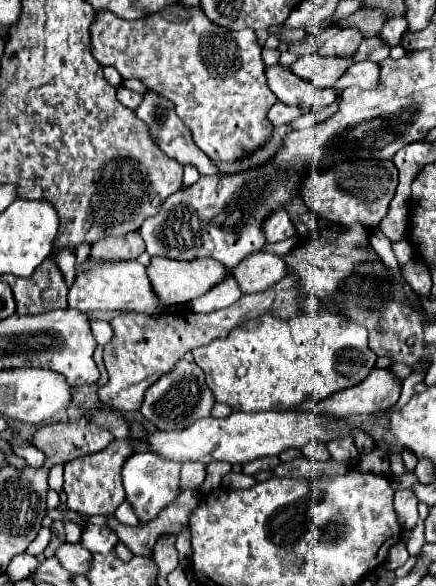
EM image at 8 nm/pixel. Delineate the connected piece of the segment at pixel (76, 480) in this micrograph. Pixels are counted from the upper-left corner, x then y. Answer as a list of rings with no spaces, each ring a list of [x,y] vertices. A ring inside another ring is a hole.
[[[113,440],[101,452],[87,454],[77,460],[65,464],[65,484],[63,492],[67,494],[67,506],[79,514],[113,514],[117,506],[125,500],[125,490],[121,488],[121,466],[133,454],[133,446],[129,440]]]

